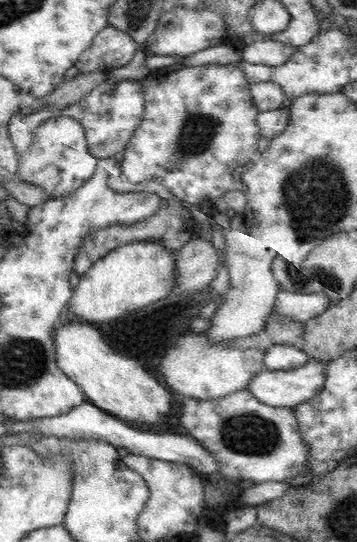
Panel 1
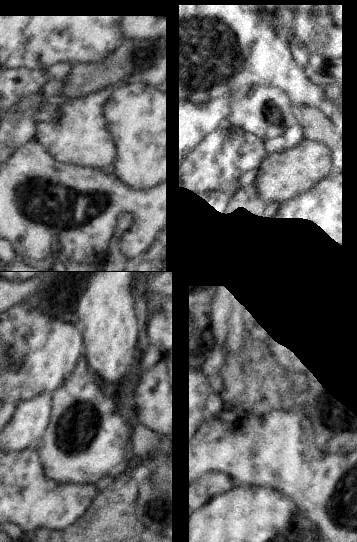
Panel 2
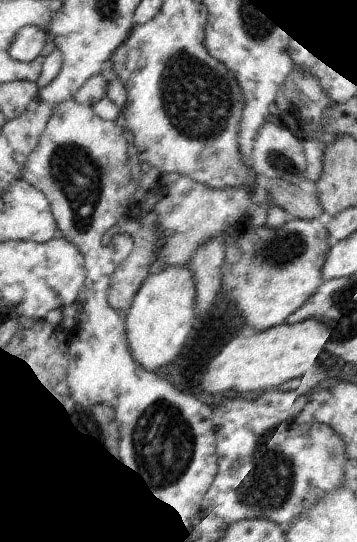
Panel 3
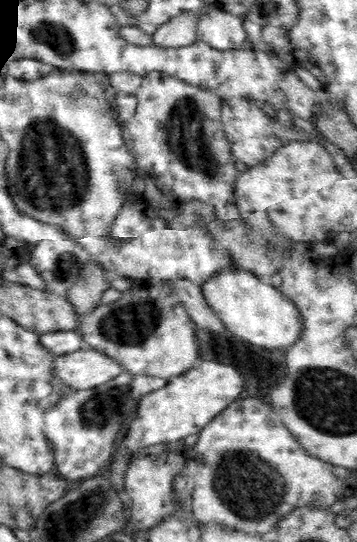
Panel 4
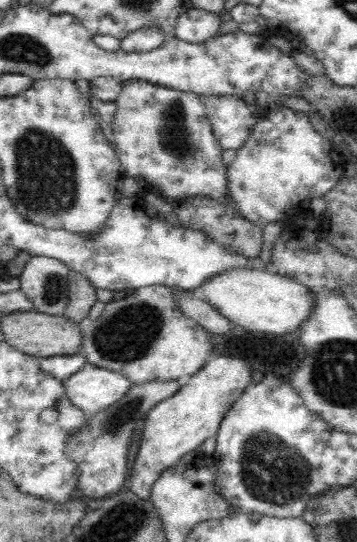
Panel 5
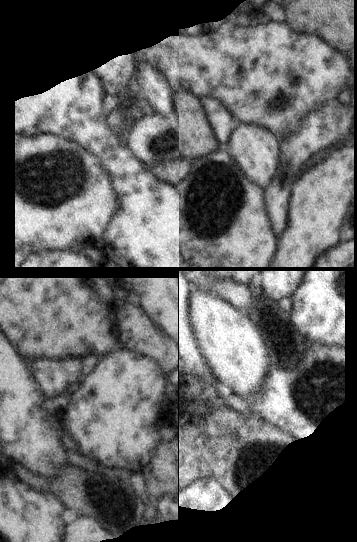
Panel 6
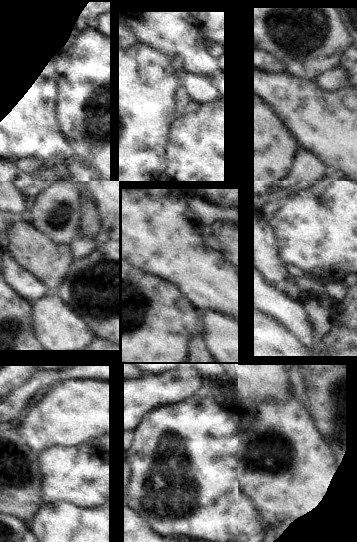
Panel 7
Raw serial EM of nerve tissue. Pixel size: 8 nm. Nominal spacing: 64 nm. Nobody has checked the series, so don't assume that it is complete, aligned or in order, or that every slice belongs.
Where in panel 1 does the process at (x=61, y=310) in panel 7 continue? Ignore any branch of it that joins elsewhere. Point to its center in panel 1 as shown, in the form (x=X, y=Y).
(x=287, y=389)

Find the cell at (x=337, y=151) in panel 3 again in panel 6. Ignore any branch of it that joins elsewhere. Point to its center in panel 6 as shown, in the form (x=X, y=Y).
(x=193, y=136)

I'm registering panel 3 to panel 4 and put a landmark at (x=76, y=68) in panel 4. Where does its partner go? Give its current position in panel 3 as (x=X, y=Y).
(x=116, y=42)

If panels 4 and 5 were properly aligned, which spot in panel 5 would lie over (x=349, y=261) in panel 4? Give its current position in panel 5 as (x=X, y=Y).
(x=329, y=226)

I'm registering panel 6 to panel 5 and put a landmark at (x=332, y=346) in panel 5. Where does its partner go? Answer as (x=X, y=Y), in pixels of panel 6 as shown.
(x=291, y=386)

